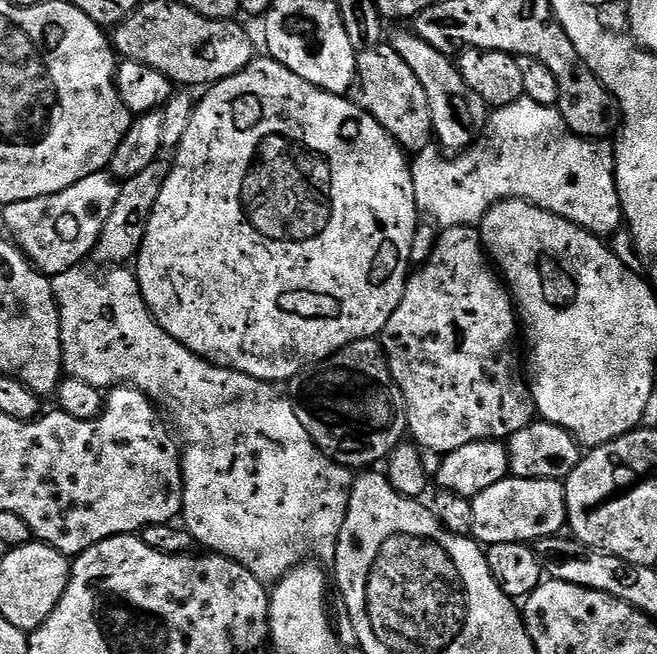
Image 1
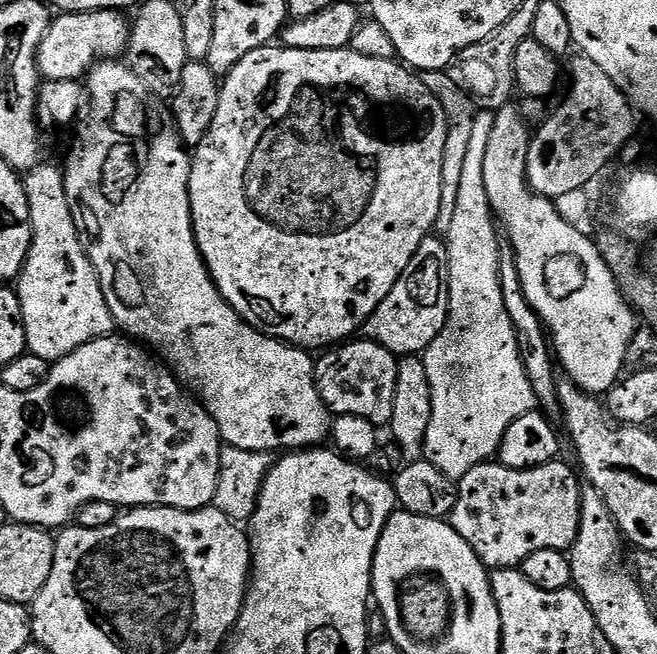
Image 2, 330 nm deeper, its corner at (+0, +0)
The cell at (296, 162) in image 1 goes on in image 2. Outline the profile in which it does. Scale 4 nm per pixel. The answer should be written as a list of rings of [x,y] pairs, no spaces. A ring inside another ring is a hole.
[[[265,46],[246,54],[234,70],[223,77],[220,84],[220,97],[218,98],[218,110],[214,114],[214,122],[192,156],[192,173],[190,174],[190,210],[192,211],[192,225],[194,226],[194,238],[198,250],[208,267],[208,273],[213,282],[218,286],[222,298],[245,320],[254,330],[266,334],[275,340],[283,340],[285,344],[294,344],[305,350],[327,349],[329,346],[339,345],[349,338],[355,337],[361,331],[368,319],[378,310],[378,306],[394,289],[398,278],[410,265],[423,240],[433,235],[436,219],[439,214],[439,206],[442,201],[442,162],[445,153],[447,136],[447,118],[439,102],[428,92],[420,82],[419,77],[414,75],[403,63],[396,60],[383,60],[382,58],[366,58],[366,54],[358,54],[351,46],[338,50],[304,50],[285,46]]]

